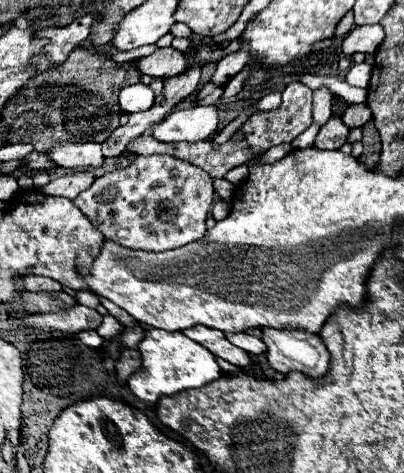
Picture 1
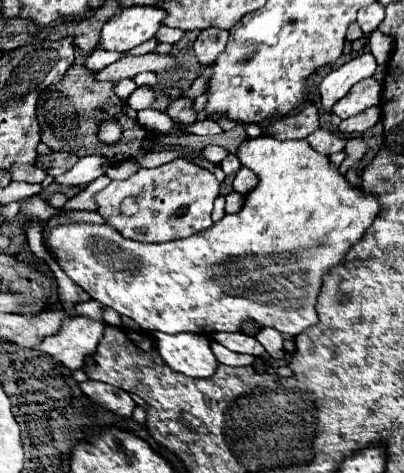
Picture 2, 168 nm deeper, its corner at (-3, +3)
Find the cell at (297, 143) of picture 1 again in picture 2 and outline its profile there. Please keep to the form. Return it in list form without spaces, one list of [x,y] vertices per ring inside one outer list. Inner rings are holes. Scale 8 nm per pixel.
[[[362,53],[344,63],[342,67],[330,71],[318,85],[320,101],[326,113],[332,113],[332,105],[342,99],[350,87],[366,77],[372,77],[376,71],[376,59],[372,53]]]

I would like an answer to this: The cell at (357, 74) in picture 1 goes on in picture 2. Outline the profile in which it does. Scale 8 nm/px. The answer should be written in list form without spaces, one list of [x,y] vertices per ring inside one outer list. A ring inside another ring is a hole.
[[[372,77],[358,81],[350,93],[342,99],[344,105],[334,105],[332,113],[336,113],[338,117],[346,119],[352,117],[354,113],[360,113],[364,109],[368,109],[370,105],[376,105],[380,101],[380,93],[382,93],[382,83],[374,81]]]

